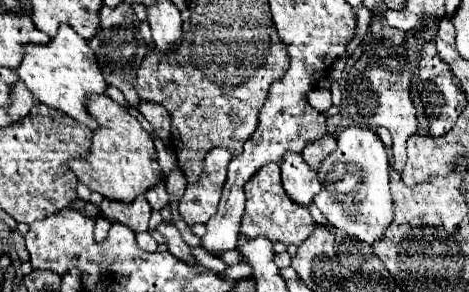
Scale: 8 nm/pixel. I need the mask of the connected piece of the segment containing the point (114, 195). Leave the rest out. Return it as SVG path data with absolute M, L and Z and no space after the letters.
M89 95L87 107L99 123L99 129L93 133L91 153L69 161L69 169L83 185L111 201L133 201L165 181L165 175L157 163L157 151L151 135L127 111L127 107L115 103L107 95Z

